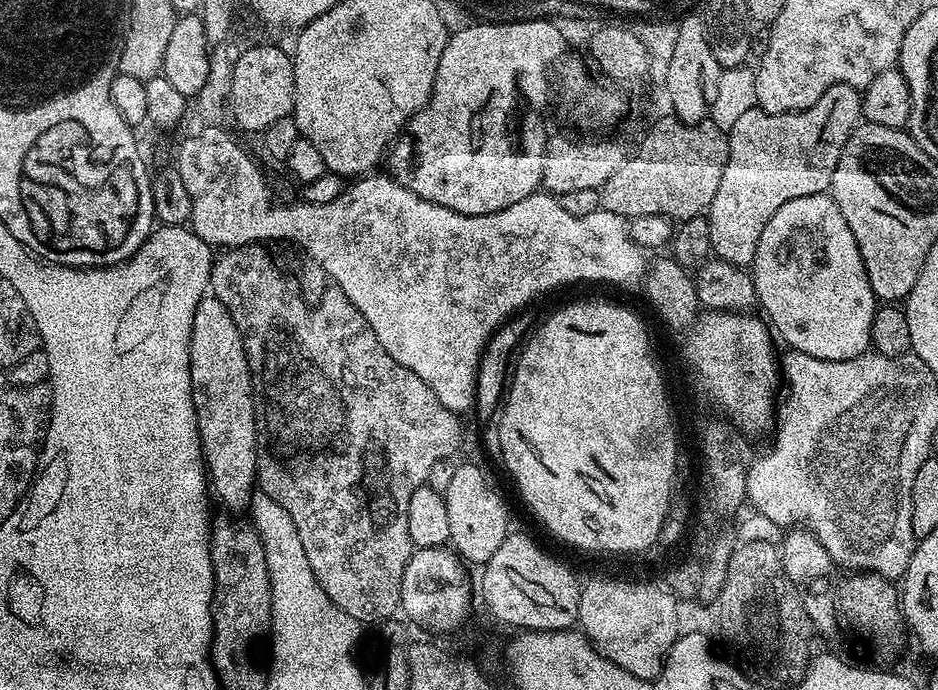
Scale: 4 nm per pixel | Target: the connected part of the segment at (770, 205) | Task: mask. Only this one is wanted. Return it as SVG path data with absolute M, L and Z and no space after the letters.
M835 84L806 110L787 112L786 114L770 114L759 106L746 110L732 128L727 129L728 157L726 170L722 170L722 183L718 186L718 194L714 194L714 202L710 202L706 217L710 228L711 251L715 259L729 260L737 266L751 265L758 250L758 238L762 238L762 230L766 230L766 222L774 218L774 213L786 202L803 196L813 196L819 192L827 193L832 187L834 170L838 166L838 158L850 138L850 134L862 120L861 89L849 84Z

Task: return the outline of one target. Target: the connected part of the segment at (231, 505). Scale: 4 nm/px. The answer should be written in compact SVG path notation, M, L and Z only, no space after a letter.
M211 294L205 295L194 310L194 326L190 334L190 378L192 401L196 411L196 425L200 431L200 450L208 473L211 491L220 498L232 514L253 507L254 493L258 488L256 478L256 407L252 397L252 375L246 358L238 326L230 318L230 310Z

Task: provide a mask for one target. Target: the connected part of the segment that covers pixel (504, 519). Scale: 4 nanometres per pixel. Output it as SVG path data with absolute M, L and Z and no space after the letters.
M457 463L454 479L444 493L446 511L450 517L450 544L457 556L469 565L482 566L498 551L498 546L510 534L508 508L496 493L488 476L476 464Z

